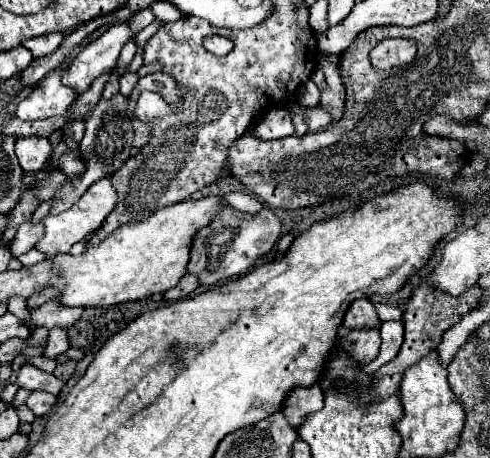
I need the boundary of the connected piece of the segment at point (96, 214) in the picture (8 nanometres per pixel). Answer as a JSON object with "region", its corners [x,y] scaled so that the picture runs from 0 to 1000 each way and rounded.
{"region":[[[222,389],[198,393],[194,402],[186,402],[178,410],[178,419],[161,432],[161,441],[149,445],[141,459],[124,463],[124,467],[100,467],[88,476],[92,515],[71,533],[71,541],[84,546],[96,563],[108,563],[120,550],[141,550],[141,541],[153,528],[173,524],[210,489],[210,480],[222,472],[222,463],[235,454],[235,445],[239,445],[239,419],[235,419],[227,393]]]}

